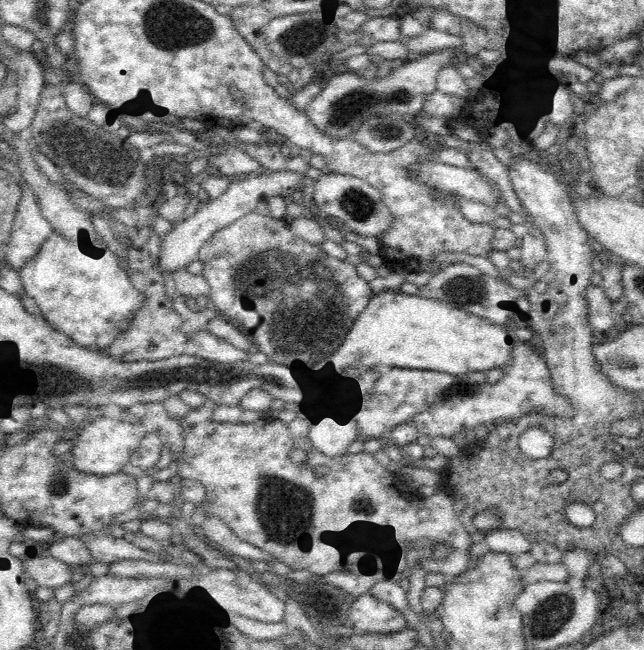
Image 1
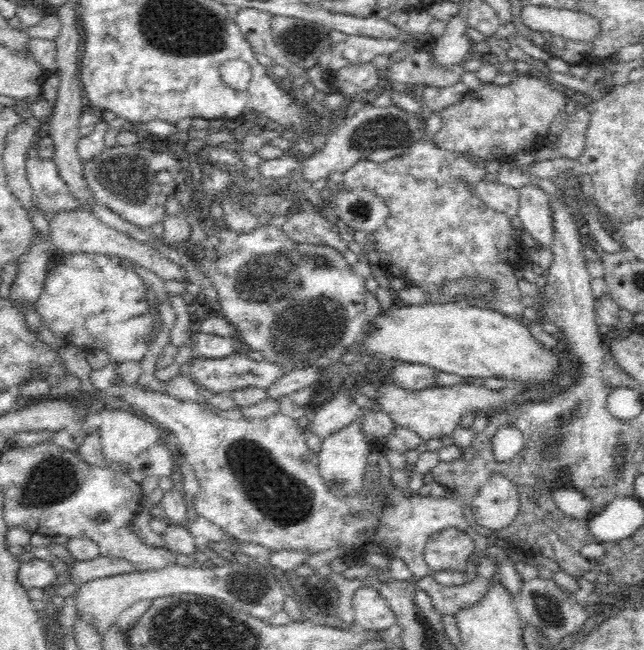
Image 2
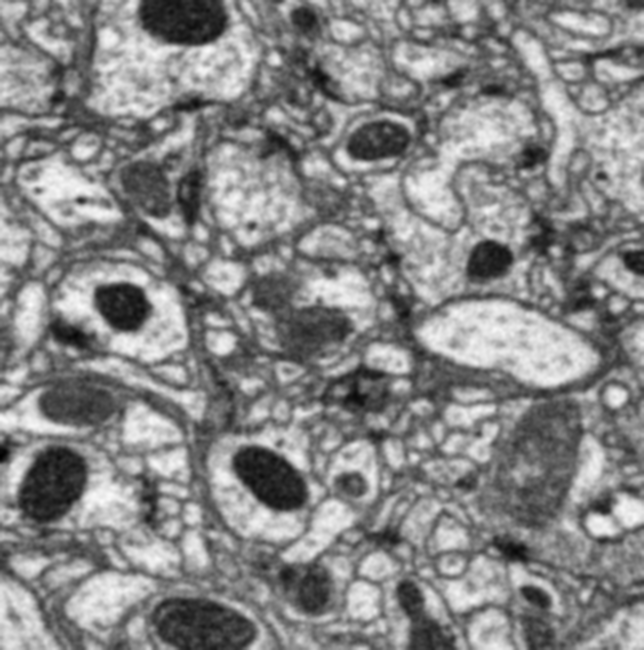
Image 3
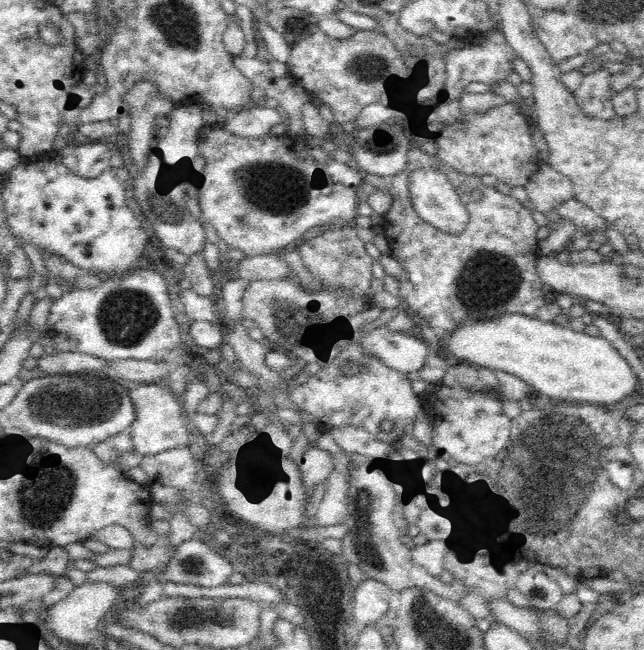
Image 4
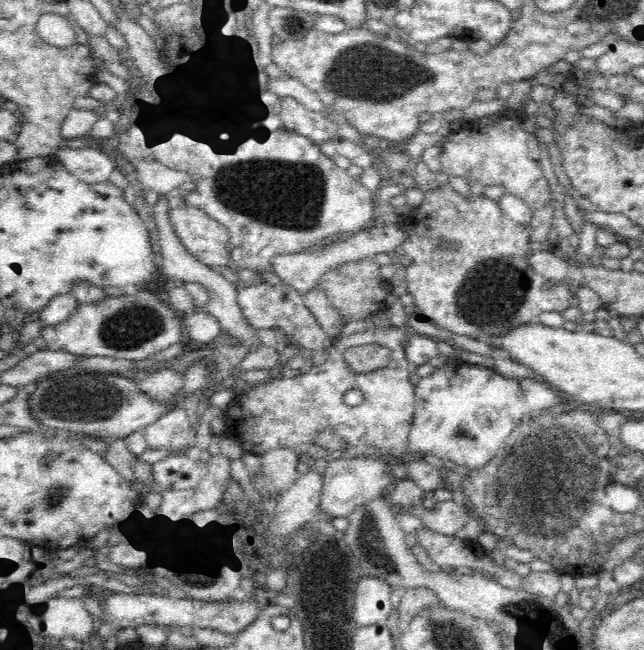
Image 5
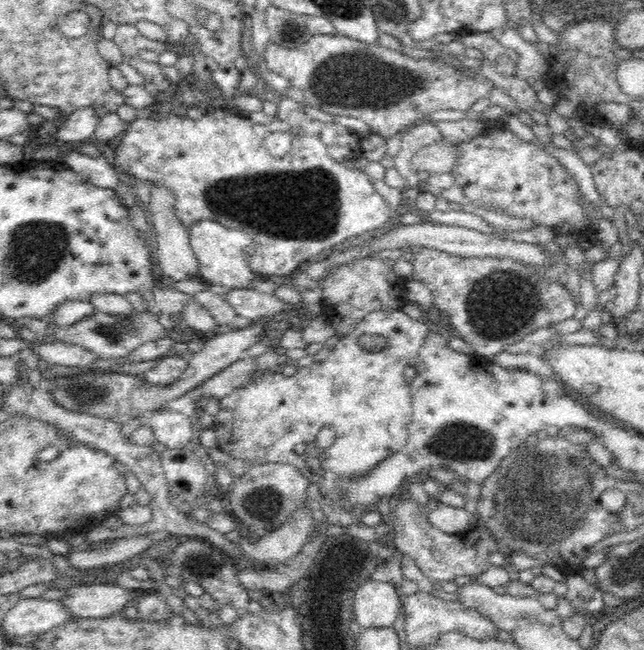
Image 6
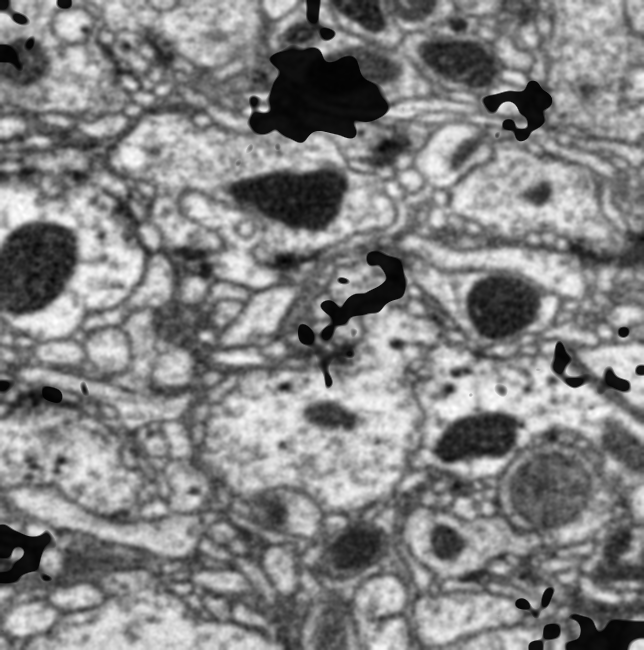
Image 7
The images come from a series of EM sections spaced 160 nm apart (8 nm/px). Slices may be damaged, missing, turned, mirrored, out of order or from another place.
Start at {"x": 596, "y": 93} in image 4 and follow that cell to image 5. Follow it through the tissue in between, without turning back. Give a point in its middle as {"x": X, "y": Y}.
{"x": 624, "y": 56}

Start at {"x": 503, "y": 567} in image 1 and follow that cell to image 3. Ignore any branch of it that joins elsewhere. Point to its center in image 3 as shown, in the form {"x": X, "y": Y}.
{"x": 489, "y": 633}

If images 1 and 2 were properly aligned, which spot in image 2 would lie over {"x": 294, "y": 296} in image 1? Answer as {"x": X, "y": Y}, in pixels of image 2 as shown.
{"x": 294, "y": 296}

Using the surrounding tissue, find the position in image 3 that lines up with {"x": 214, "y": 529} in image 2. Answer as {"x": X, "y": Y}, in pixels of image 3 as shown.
{"x": 215, "y": 530}

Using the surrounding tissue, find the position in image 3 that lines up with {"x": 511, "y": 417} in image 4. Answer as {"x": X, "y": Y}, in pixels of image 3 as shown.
{"x": 502, "y": 411}

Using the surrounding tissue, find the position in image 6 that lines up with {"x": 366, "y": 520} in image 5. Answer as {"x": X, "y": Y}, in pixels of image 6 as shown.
{"x": 365, "y": 522}

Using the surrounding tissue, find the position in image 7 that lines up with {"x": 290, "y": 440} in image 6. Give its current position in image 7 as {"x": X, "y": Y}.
{"x": 290, "y": 444}

